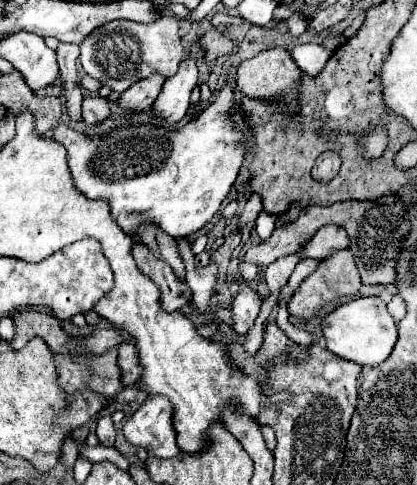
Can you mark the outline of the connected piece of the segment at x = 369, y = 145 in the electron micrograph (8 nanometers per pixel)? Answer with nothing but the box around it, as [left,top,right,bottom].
[363,127,387,161]

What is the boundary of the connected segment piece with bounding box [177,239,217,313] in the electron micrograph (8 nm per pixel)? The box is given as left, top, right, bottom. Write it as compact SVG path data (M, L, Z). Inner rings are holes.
M177 239L177 245L179 245L179 255L183 255L183 261L185 261L185 271L187 271L185 281L193 289L193 303L197 305L197 309L201 313L209 313L211 297L215 293L213 287L215 287L215 279L217 279L217 267L215 265L195 267L193 265L195 255L191 251L189 239Z

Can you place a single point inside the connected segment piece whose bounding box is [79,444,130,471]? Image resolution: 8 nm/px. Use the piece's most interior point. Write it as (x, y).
(98, 453)

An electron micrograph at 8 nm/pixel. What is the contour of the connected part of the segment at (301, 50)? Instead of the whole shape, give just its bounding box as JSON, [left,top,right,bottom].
[291,45,333,77]

